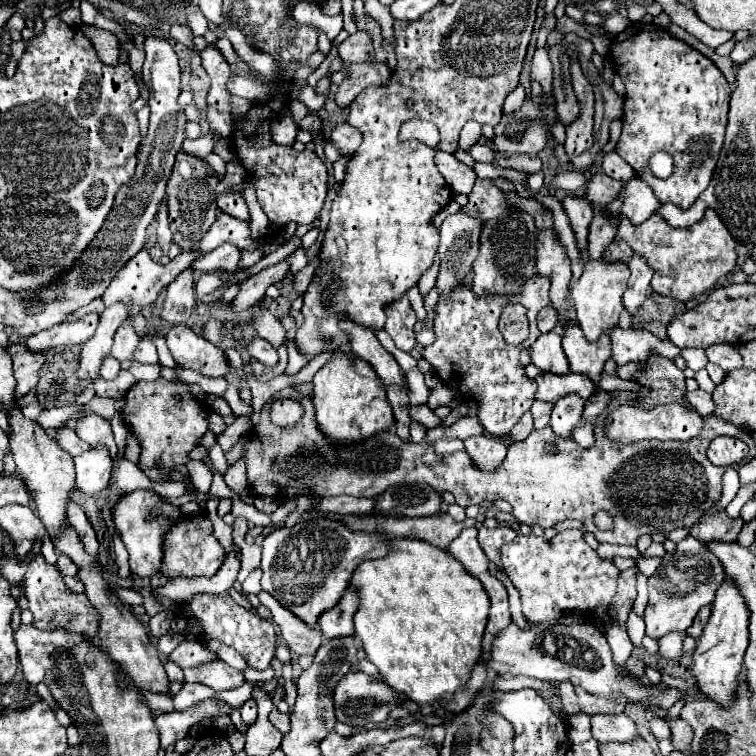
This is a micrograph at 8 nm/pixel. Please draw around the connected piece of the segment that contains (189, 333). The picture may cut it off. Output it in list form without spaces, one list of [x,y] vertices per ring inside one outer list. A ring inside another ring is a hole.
[[[187,324],[173,326],[167,336],[167,346],[181,368],[189,368],[207,378],[219,378],[227,372],[225,354],[205,338],[197,336]]]

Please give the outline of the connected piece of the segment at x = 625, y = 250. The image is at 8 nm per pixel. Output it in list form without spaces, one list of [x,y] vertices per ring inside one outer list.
[[[611,242],[607,248],[605,248],[605,258],[609,262],[615,262],[615,260],[623,260],[627,262],[631,258],[631,248],[629,244],[623,244],[623,242]]]

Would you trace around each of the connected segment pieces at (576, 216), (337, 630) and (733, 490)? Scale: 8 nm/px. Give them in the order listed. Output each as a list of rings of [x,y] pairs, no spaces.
[[[565,196],[563,208],[565,208],[565,214],[571,222],[573,232],[575,232],[577,248],[581,254],[585,254],[585,250],[587,250],[587,228],[593,220],[593,206],[579,196]]]
[[[347,590],[345,596],[341,598],[341,602],[335,608],[321,614],[319,628],[321,628],[325,640],[355,634],[355,630],[353,630],[353,614],[357,612],[357,604],[359,604],[357,592]]]
[[[729,468],[729,470],[723,474],[723,496],[721,496],[721,500],[719,500],[713,508],[707,510],[705,514],[723,510],[723,508],[735,498],[739,486],[741,486],[741,484],[739,484],[739,472],[737,472],[735,468]]]

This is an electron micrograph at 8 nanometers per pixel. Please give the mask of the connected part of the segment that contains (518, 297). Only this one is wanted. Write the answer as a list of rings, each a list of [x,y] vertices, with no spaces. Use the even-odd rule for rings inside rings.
[[[531,276],[523,282],[523,288],[519,294],[511,294],[513,302],[521,302],[527,308],[527,318],[531,324],[531,336],[527,342],[519,346],[509,346],[503,342],[503,336],[497,328],[503,296],[475,296],[469,286],[459,284],[447,300],[439,298],[435,306],[435,342],[425,346],[421,356],[431,364],[433,372],[453,390],[459,390],[465,400],[473,400],[479,404],[477,418],[485,426],[485,430],[491,436],[501,436],[503,432],[509,432],[519,418],[531,408],[535,400],[537,384],[535,380],[527,378],[525,366],[519,360],[519,354],[523,348],[533,344],[537,336],[541,334],[535,318],[537,312],[547,306],[549,300],[549,286],[551,280],[545,276]]]

